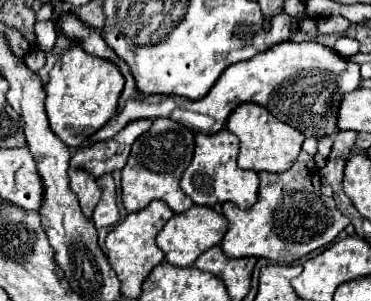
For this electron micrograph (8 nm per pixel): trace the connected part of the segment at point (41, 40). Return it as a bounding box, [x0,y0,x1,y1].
[34,20,57,53]

